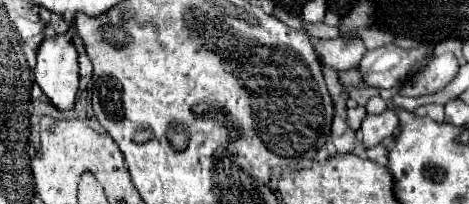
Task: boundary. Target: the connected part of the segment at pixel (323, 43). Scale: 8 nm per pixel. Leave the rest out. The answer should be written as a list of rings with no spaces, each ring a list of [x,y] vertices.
[[[340,37],[336,41],[320,39],[320,41],[314,43],[314,49],[320,55],[320,61],[328,63],[336,71],[354,69],[360,63],[362,55],[366,53],[366,47],[360,39],[342,41]]]

